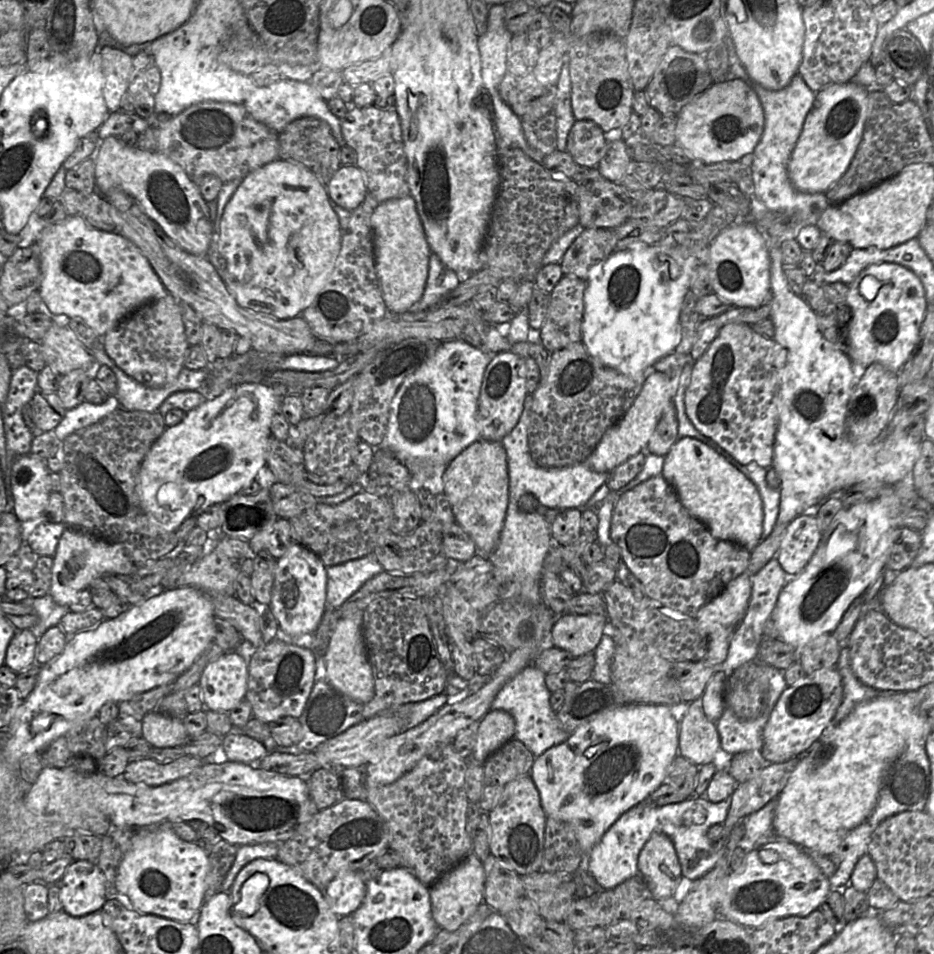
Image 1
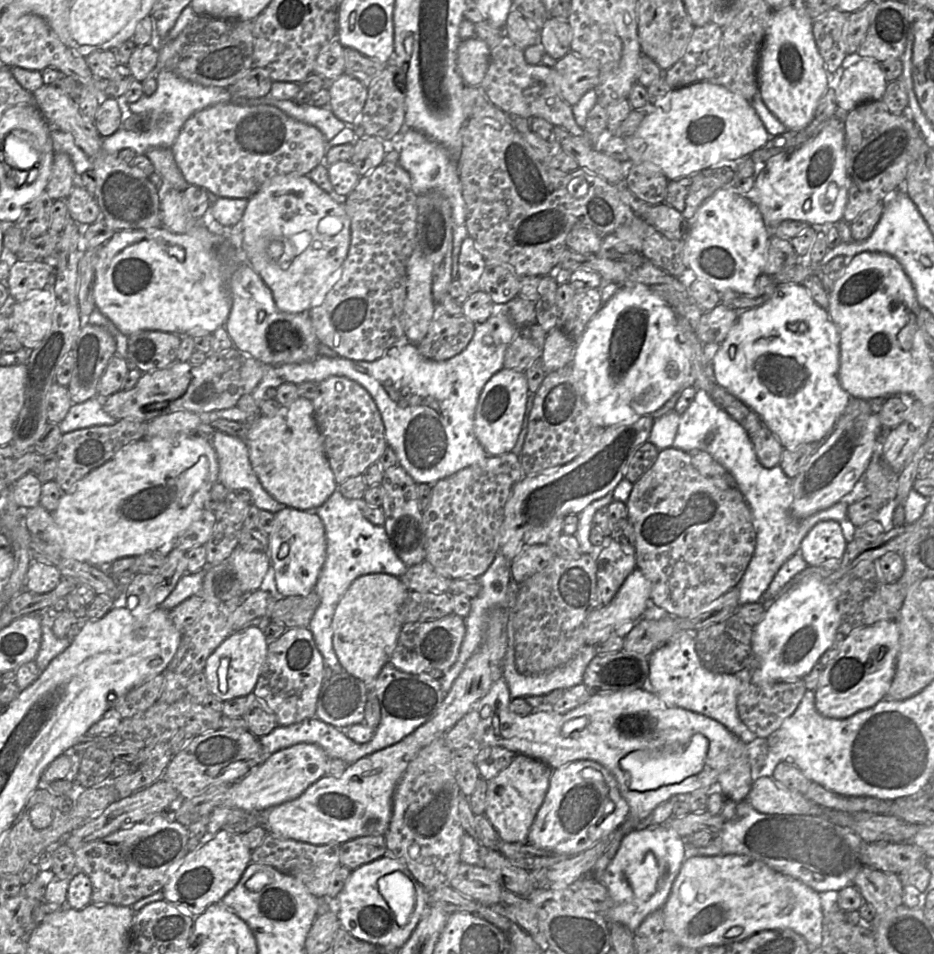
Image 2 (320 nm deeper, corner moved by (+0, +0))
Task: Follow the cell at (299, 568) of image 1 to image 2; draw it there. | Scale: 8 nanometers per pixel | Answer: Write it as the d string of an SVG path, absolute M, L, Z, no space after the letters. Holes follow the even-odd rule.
M284 507L274 516L273 530L268 535L268 555L274 569L278 593L283 597L305 596L317 583L326 560L325 528L313 511Z

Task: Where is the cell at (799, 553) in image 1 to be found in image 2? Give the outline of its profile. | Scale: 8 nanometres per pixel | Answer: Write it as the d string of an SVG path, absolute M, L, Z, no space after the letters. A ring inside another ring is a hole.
M821 521L815 524L803 538L798 553L808 566L837 568L847 544L839 522Z

